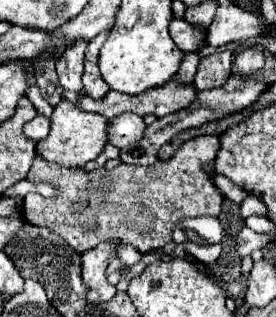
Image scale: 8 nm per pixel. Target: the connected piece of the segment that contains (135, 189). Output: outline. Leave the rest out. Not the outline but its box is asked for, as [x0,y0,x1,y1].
[23,135,223,253]

